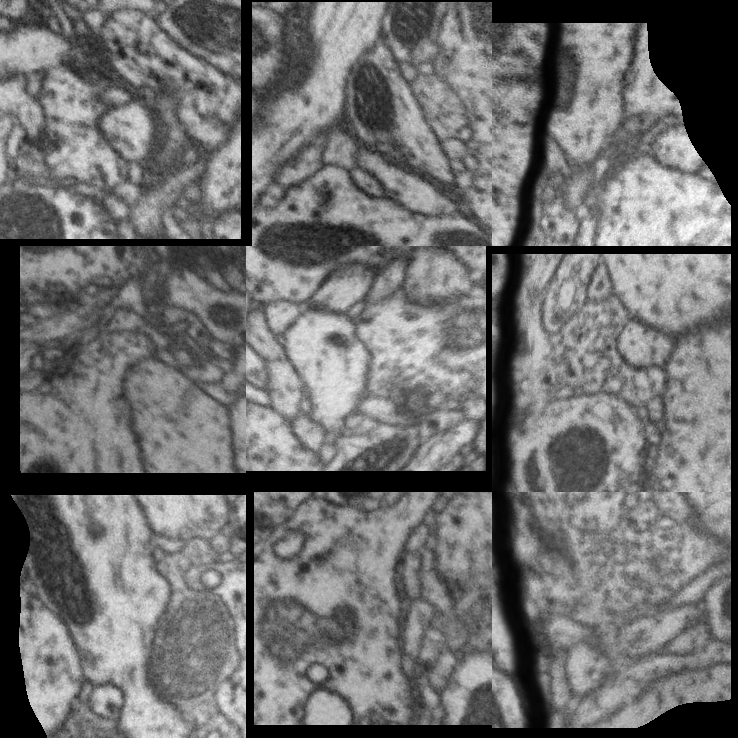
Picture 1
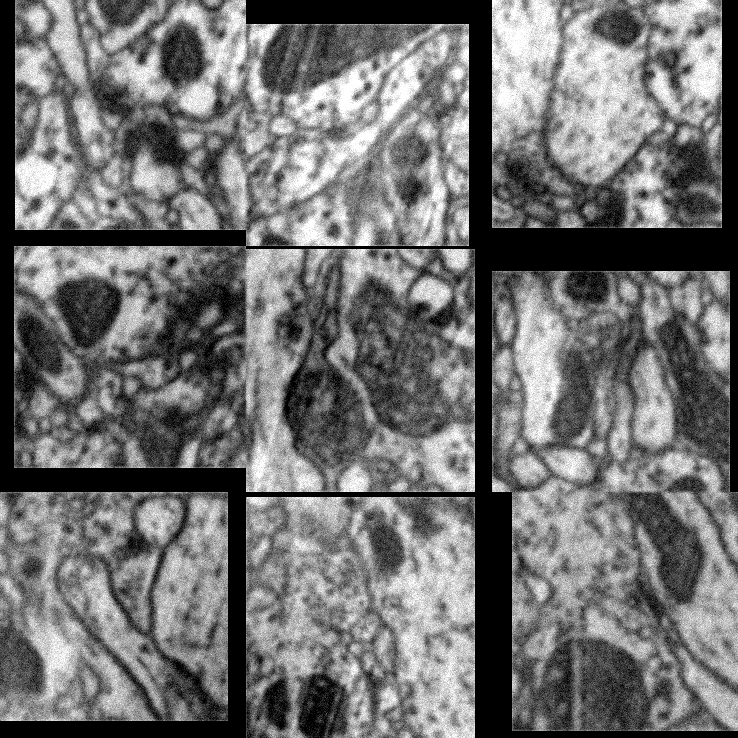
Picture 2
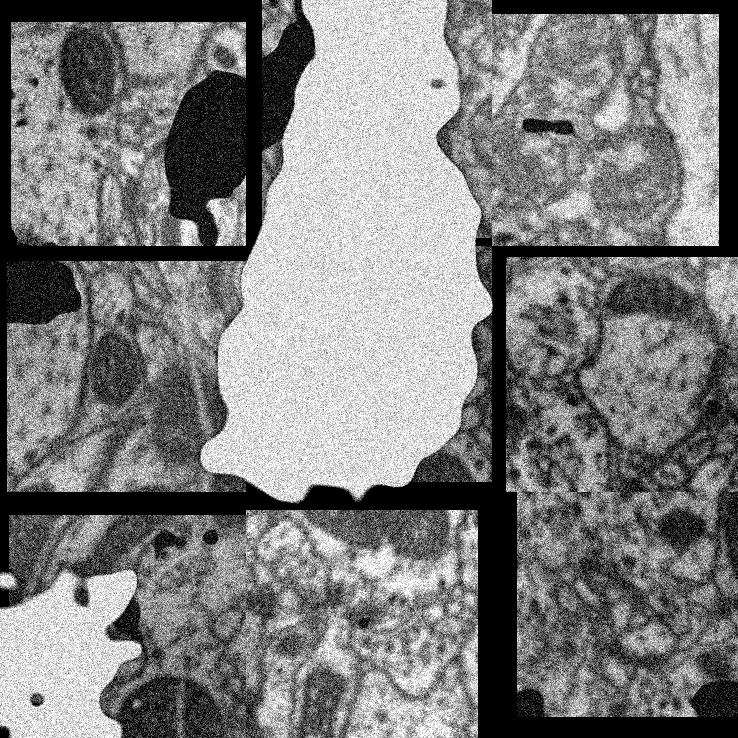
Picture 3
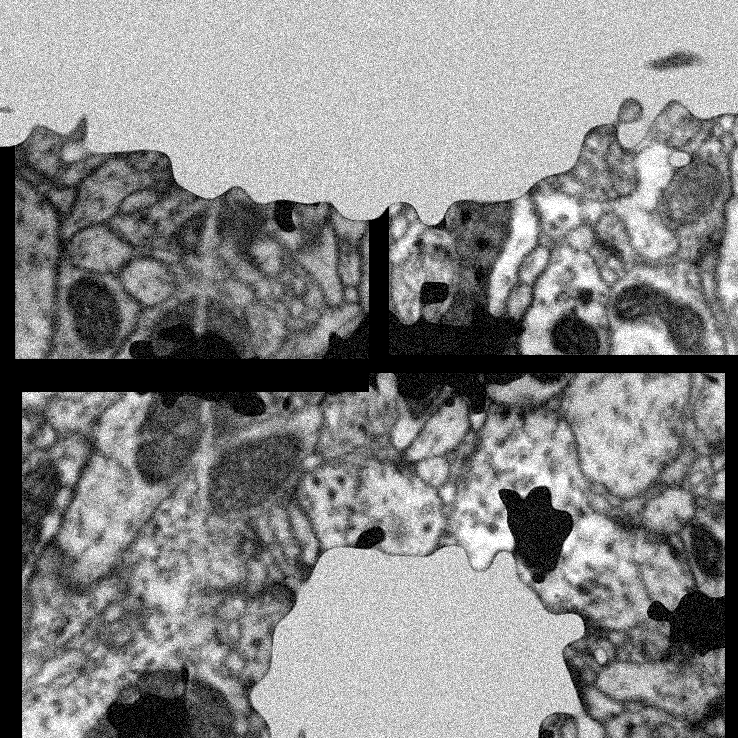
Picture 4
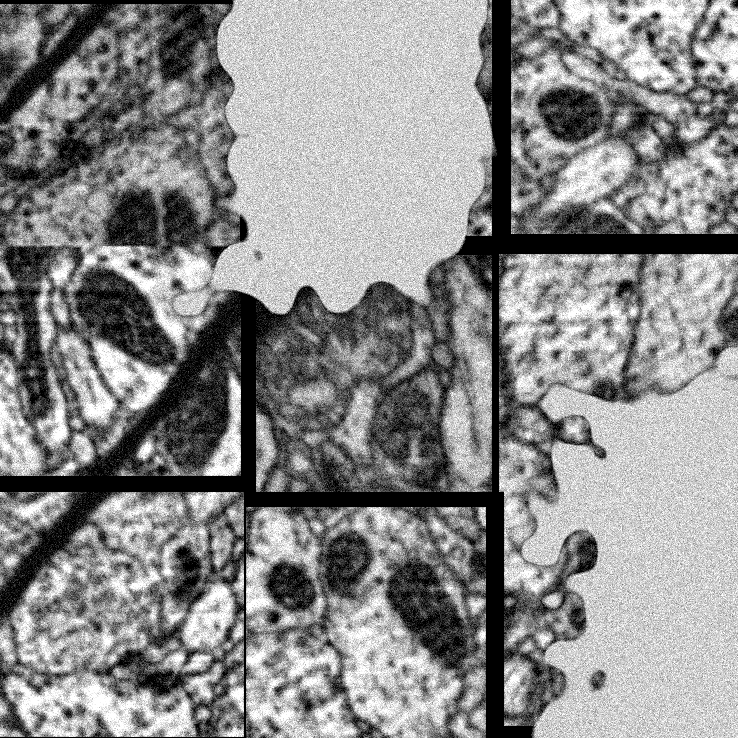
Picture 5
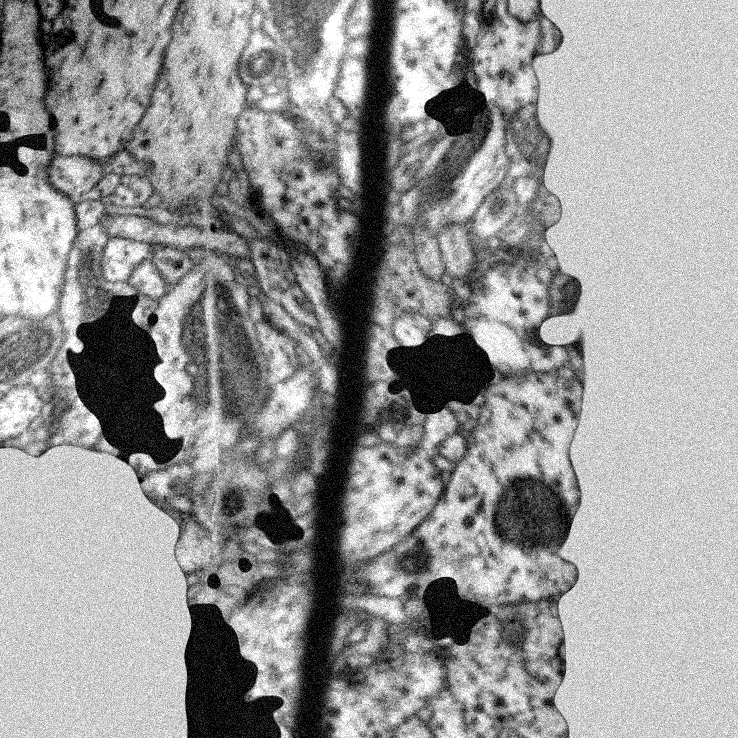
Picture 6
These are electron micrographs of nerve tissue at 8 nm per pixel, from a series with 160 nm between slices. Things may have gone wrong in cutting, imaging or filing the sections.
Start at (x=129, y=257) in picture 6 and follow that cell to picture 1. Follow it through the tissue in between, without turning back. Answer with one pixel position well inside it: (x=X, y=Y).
(x=639, y=345)

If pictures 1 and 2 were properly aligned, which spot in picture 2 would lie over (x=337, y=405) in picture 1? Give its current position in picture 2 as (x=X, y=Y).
(x=553, y=360)

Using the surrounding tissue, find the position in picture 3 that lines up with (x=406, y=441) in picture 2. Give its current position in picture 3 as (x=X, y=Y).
(x=537, y=205)

